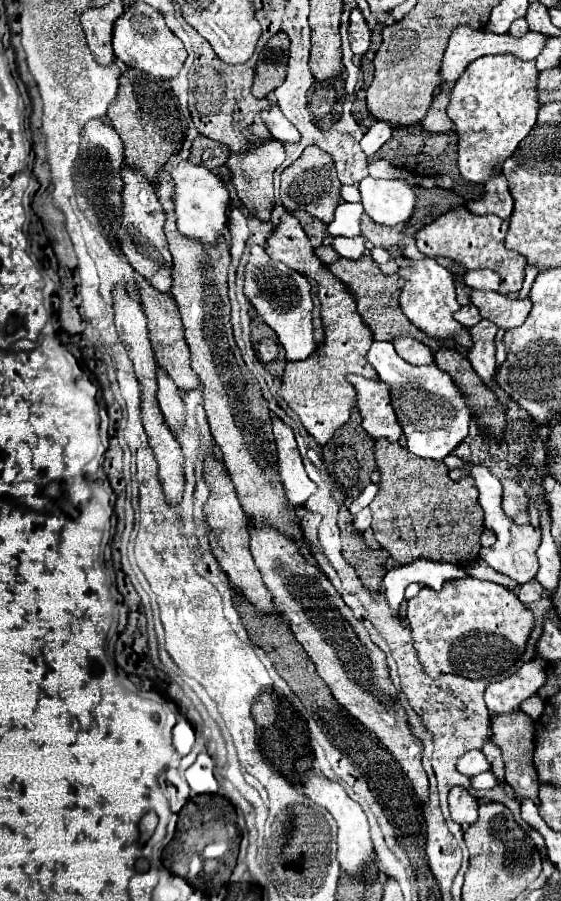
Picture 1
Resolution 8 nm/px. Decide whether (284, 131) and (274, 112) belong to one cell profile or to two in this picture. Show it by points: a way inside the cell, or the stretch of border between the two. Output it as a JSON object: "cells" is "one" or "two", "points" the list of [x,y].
{"cells":"one","points":[[280,122]]}

